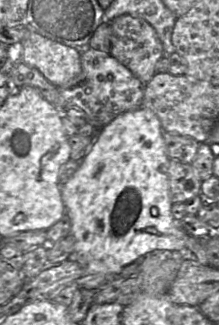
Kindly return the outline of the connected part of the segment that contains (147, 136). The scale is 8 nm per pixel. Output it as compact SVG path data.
M144 106L126 111L118 115L111 123L101 129L100 135L90 152L80 161L79 168L75 174L61 186L62 201L65 206L65 213L71 219L71 235L75 239L75 252L82 256L83 262L91 260L101 260L109 267L109 273L120 274L122 269L136 260L142 260L145 255L155 250L183 251L187 247L193 247L200 243L200 240L190 236L180 226L172 214L172 201L170 197L170 186L168 177L168 166L170 158L167 154L165 141L163 138L164 130L156 114Z

